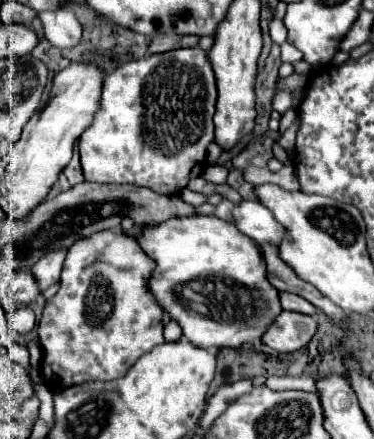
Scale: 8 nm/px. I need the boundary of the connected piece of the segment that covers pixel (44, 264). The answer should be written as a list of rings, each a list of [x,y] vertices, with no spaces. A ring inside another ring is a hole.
[[[53,251],[53,255],[45,255],[43,259],[39,259],[33,265],[33,275],[35,275],[41,291],[47,289],[49,285],[59,283],[59,275],[61,275],[65,255],[67,255],[67,251]]]

